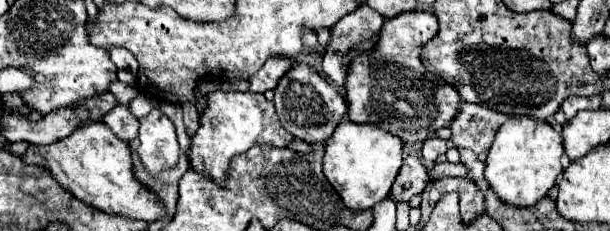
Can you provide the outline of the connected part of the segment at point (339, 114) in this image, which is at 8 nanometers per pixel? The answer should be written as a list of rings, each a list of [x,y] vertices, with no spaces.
[[[304,63],[296,65],[280,79],[276,87],[274,105],[276,105],[276,115],[280,119],[280,125],[296,139],[302,139],[306,143],[324,143],[334,133],[334,129],[338,127],[338,123],[344,119],[348,111],[346,101],[336,91],[336,87]]]

